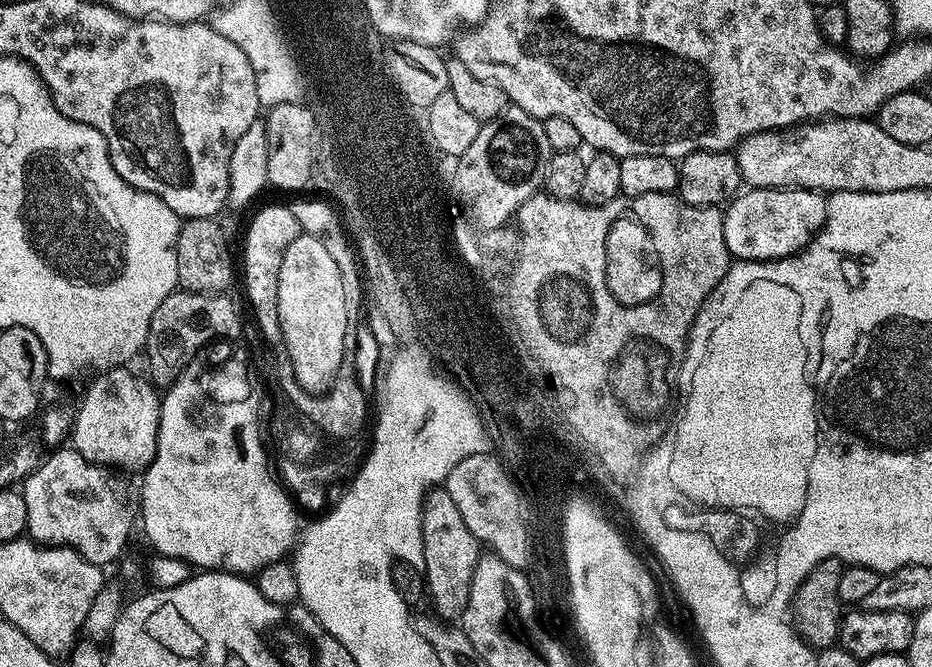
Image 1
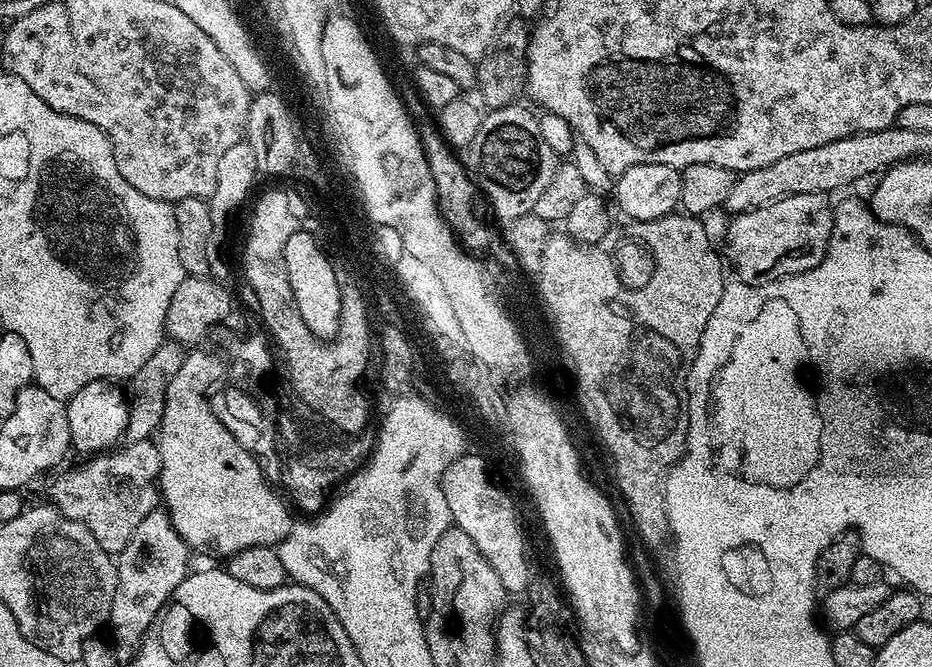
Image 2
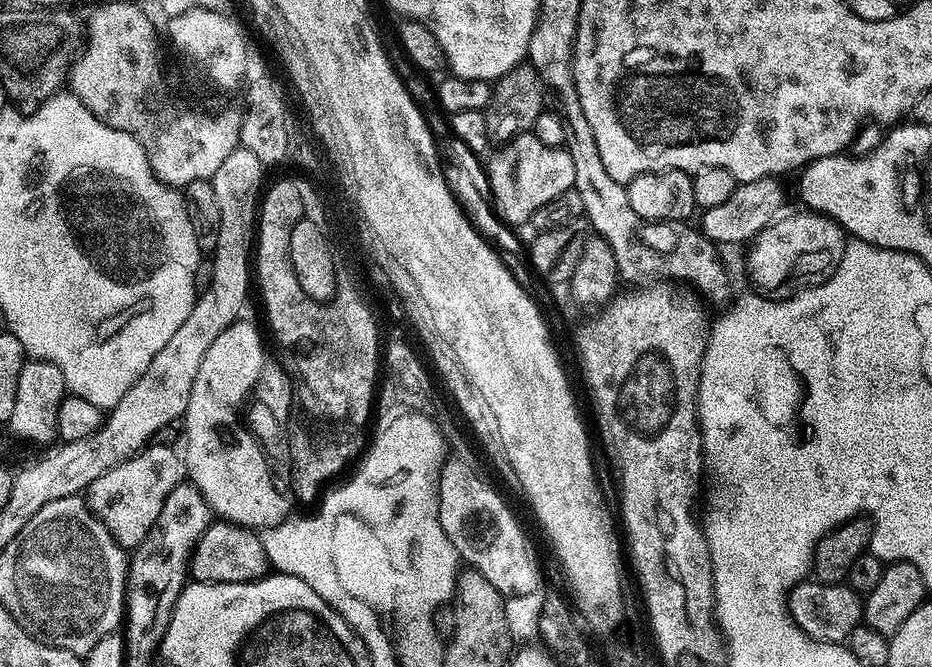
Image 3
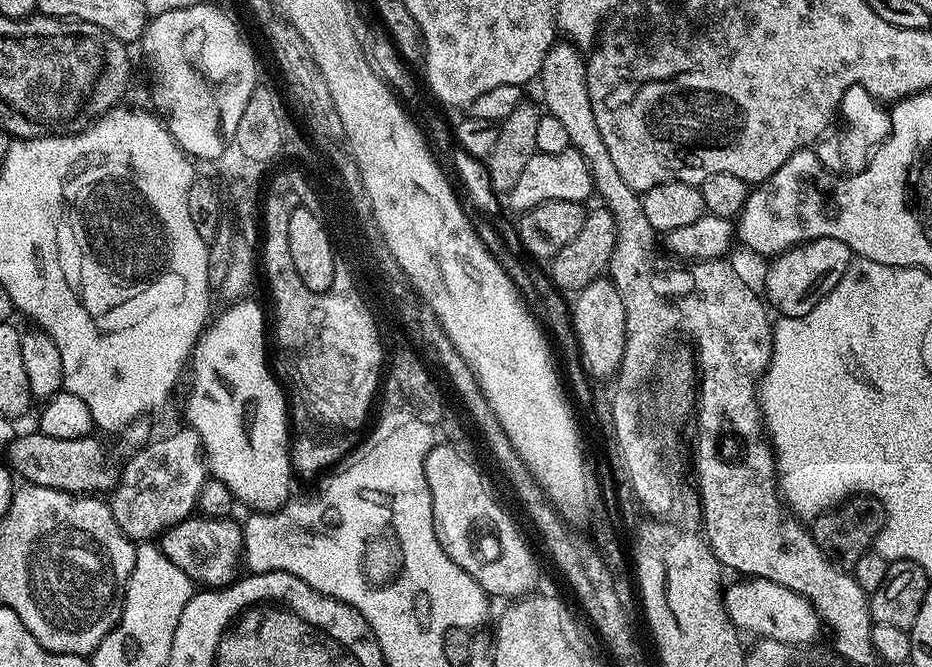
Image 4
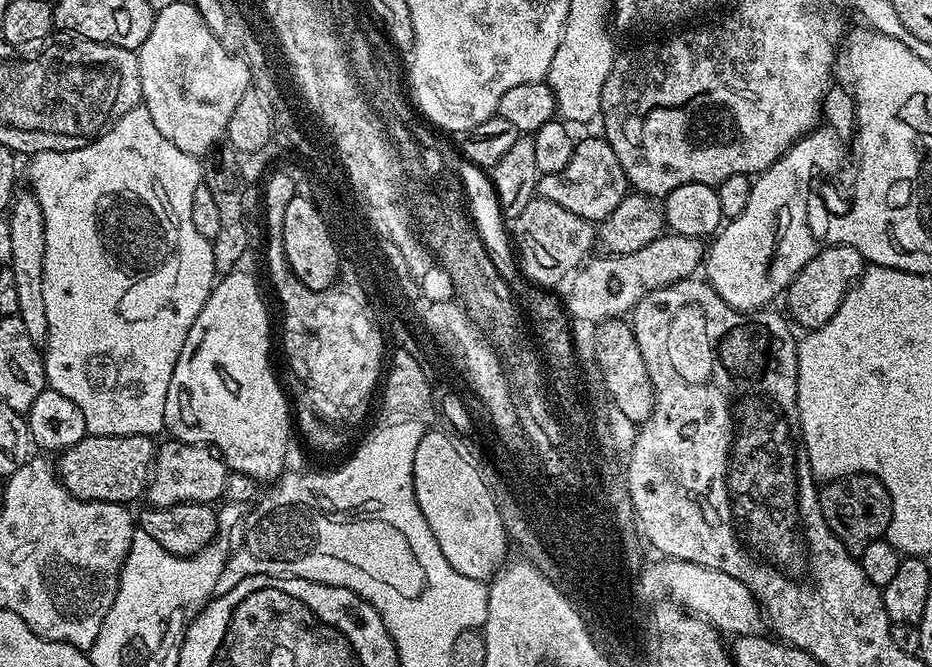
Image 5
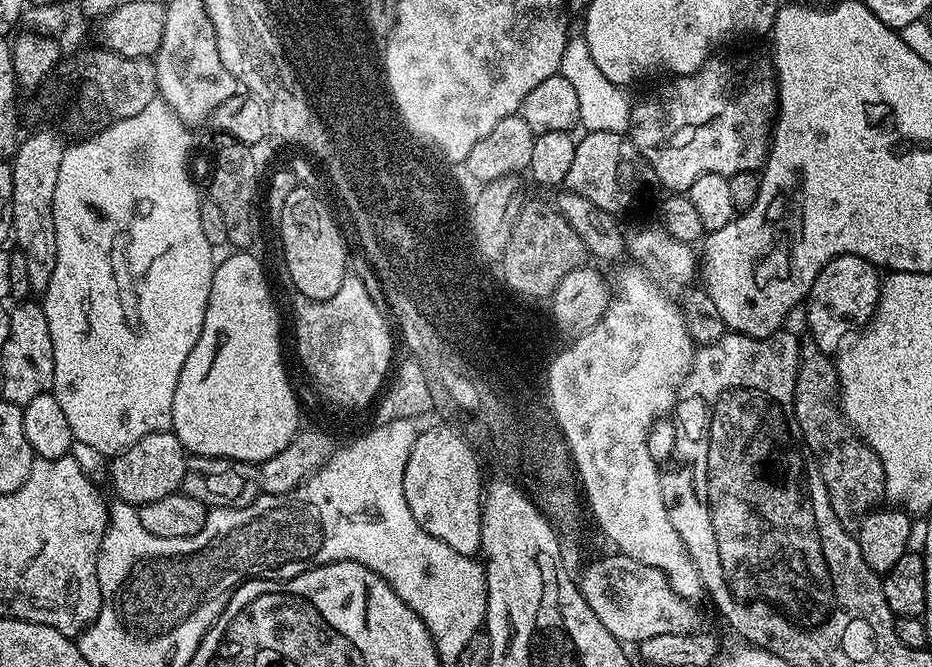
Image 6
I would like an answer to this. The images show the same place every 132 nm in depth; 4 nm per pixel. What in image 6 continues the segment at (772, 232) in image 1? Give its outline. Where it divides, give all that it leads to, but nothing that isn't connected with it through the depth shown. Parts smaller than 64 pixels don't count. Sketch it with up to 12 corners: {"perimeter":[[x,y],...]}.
{"perimeter":[[833,258],[807,294],[807,335],[835,353],[880,301],[881,273]]}

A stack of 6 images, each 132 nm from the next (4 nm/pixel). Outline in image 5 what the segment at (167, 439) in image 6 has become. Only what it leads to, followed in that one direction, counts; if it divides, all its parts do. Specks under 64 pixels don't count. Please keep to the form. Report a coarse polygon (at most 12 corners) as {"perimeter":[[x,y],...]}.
{"perimeter":[[87,435],[59,455],[80,500],[127,505],[147,491],[146,435]]}

